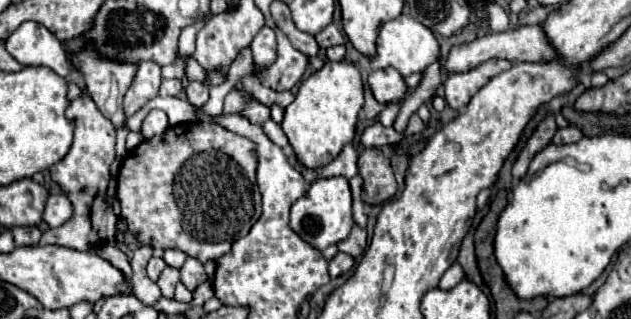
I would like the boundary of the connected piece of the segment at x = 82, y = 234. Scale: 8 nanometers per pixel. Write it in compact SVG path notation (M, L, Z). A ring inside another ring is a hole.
M85 90L79 98L69 102L65 116L75 124L75 140L67 156L51 166L49 172L51 178L65 190L67 198L73 202L73 216L63 226L43 232L39 244L57 244L73 250L93 250L95 244L113 242L117 234L123 234L127 230L123 218L113 212L113 206L107 200L109 166L115 160L115 126L99 112L97 104Z

